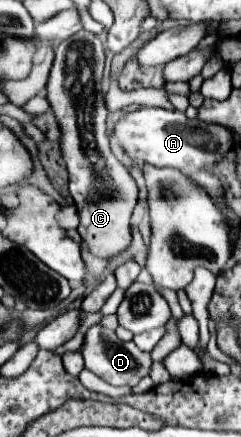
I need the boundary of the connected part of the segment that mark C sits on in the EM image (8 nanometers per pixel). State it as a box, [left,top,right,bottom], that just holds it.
[46,32,138,258]

